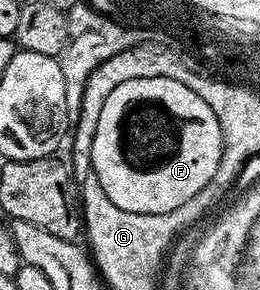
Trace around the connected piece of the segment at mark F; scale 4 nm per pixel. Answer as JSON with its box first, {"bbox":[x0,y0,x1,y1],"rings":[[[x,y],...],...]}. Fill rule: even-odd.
{"bbox":[91,78,224,212],"rings":[[[169,78],[126,80],[102,104],[91,173],[102,184],[102,192],[126,212],[170,212],[210,184],[223,151],[224,134],[198,92]]]}

